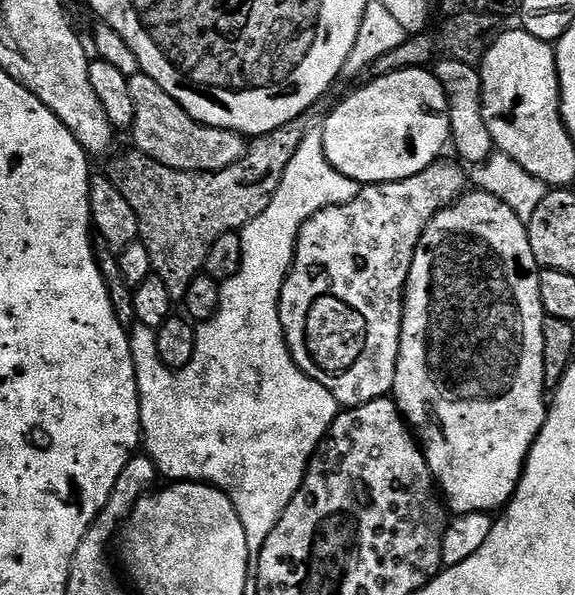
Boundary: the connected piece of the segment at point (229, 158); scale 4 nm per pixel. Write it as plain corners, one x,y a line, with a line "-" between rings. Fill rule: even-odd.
143,73
129,76
131,85
131,101
135,104
135,121
131,138
134,139
136,150
150,155
155,161
180,171
218,171
227,169
235,161
245,155
246,140
235,131
208,127
195,121
151,77

